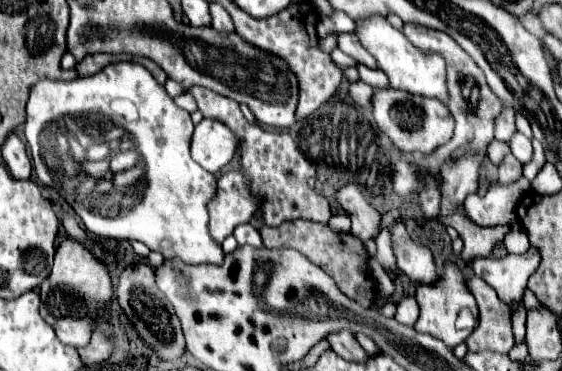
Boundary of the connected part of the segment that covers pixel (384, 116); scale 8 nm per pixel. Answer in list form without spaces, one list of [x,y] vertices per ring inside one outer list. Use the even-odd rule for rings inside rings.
[[[384,88],[374,90],[372,98],[372,114],[378,128],[394,142],[394,146],[402,152],[420,152],[430,154],[438,146],[446,144],[454,134],[454,118],[444,102],[438,98],[422,98],[414,94],[406,94],[404,90]]]

